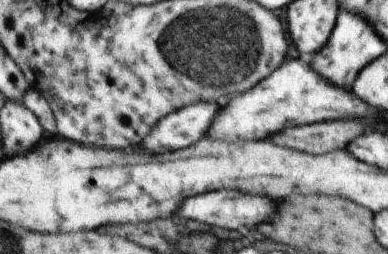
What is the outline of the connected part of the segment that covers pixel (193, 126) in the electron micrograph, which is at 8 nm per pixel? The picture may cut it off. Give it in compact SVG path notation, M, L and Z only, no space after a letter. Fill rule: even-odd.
M194 102L163 118L150 132L137 150L150 154L164 154L181 150L198 142L207 134L212 120L218 116L216 102Z

